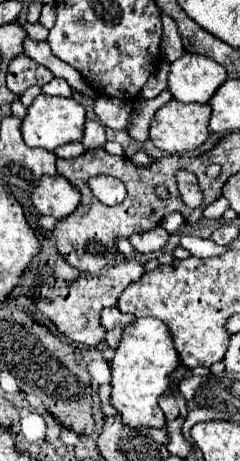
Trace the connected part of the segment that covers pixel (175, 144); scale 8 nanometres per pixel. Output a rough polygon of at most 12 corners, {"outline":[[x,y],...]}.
{"outline":[[170,99],[150,141],[184,153],[208,139],[210,105]]}

